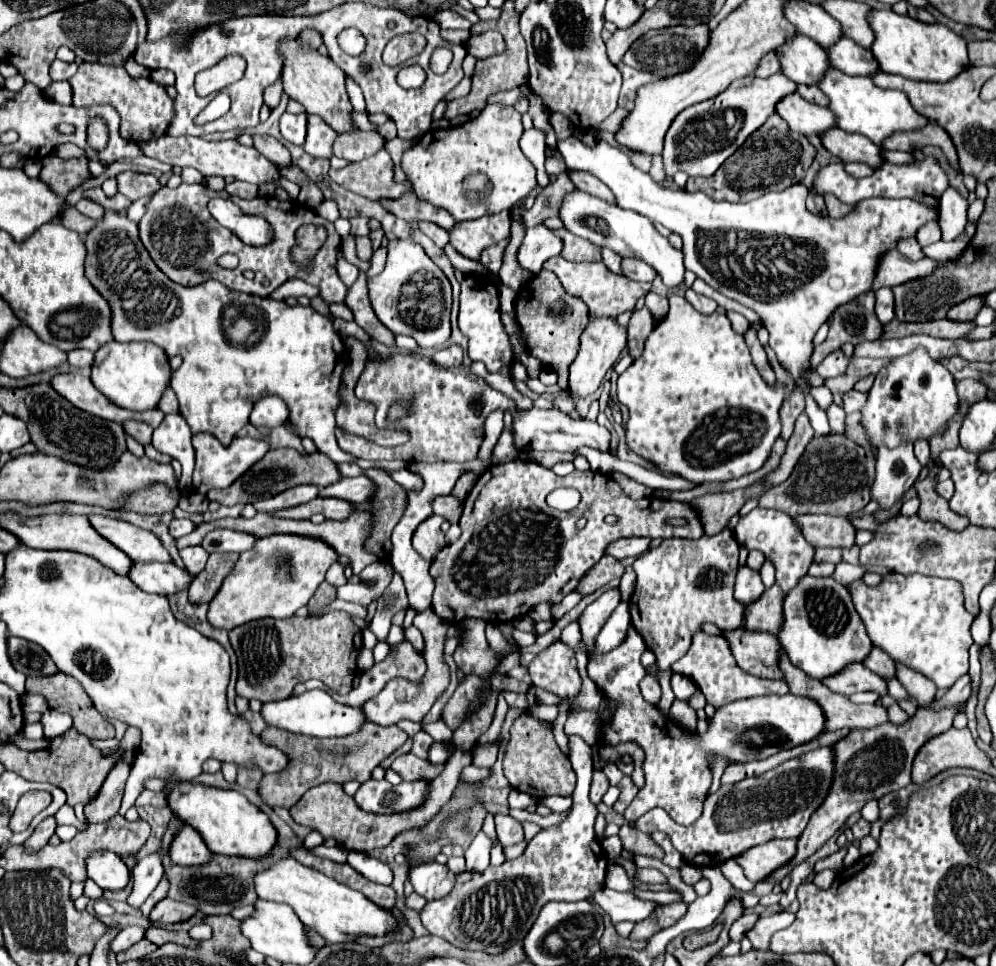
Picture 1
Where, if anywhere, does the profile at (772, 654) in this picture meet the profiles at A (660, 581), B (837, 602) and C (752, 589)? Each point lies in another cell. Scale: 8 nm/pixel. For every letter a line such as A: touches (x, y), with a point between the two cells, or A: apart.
A: touches (731, 629)
B: touches (780, 643)
C: apart

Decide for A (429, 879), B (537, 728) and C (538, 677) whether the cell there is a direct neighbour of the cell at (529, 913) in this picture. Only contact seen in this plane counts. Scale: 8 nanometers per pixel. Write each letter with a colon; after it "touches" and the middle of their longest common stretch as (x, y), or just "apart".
A: touches (445, 895)
B: touches (575, 775)
C: touches (568, 746)

